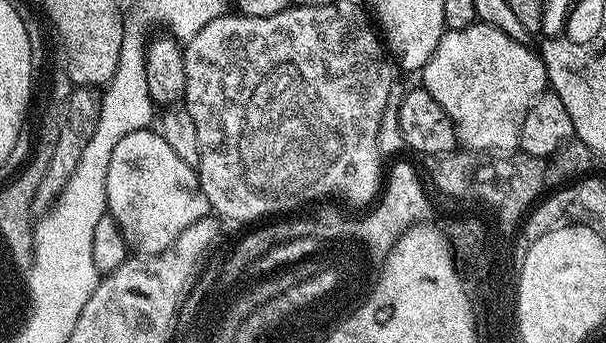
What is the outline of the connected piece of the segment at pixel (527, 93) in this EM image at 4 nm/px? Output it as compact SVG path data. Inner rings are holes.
M480 21L460 30L447 30L441 36L433 56L423 65L421 86L433 96L433 100L437 100L437 104L441 104L443 113L454 122L463 146L468 143L477 146L514 145L528 108L548 89L547 66L533 51L531 46L517 44L517 40L509 40L505 32Z

